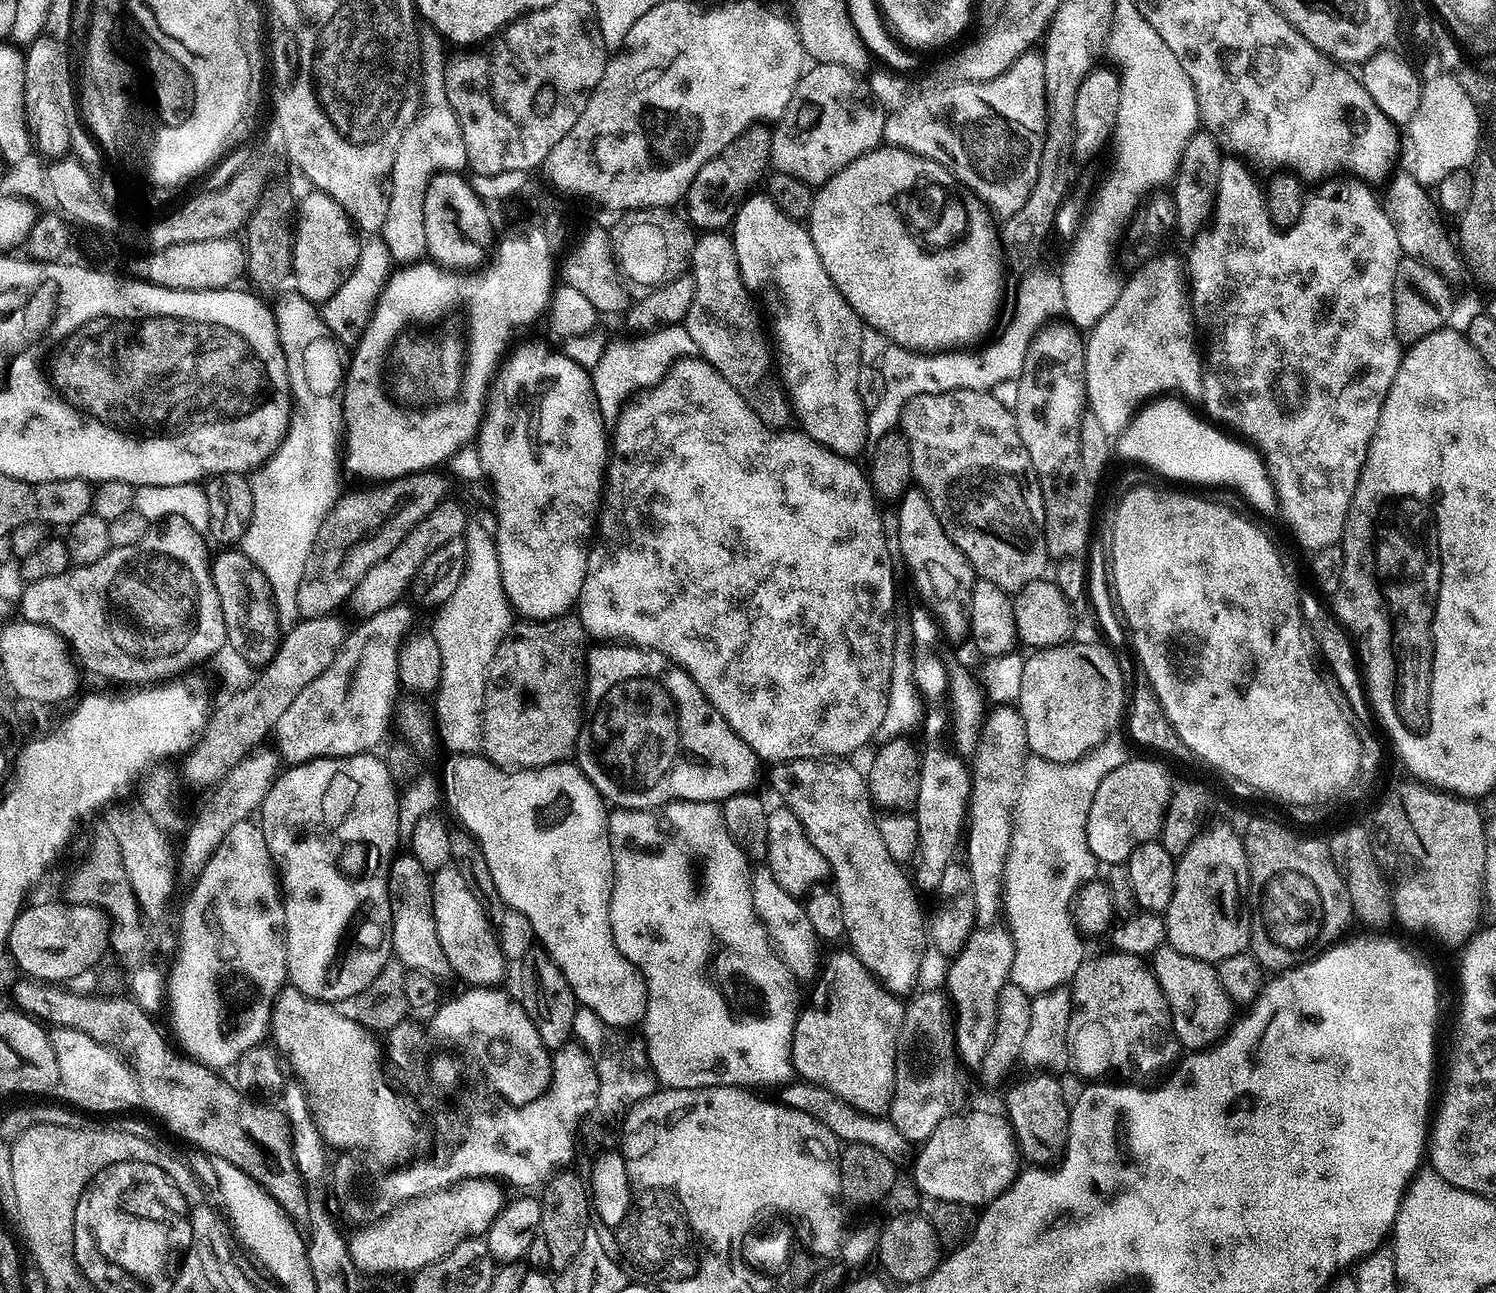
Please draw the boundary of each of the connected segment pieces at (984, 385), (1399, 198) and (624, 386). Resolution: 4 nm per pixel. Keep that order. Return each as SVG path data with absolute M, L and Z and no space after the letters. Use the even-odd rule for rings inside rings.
M1034 262L1023 269L1016 288L1014 308L1008 326L1003 330L1000 340L988 345L984 351L957 350L952 352L952 387L988 391L988 384L997 387L996 380L1008 382L1008 376L1017 381L1025 366L1026 350L1037 333L1050 320L1059 317L1064 310L1062 284L1059 273L1041 262Z
M1412 174L1400 177L1388 192L1388 200L1383 201L1385 212L1392 220L1394 230L1398 234L1398 246L1401 253L1409 260L1417 260L1419 264L1430 266L1441 274L1456 272L1462 268L1462 256L1457 245L1448 237L1444 229L1442 213L1429 189L1419 184Z
M683 323L665 324L663 328L633 336L636 336L633 340L616 340L608 344L600 330L593 330L567 337L562 344L562 351L566 355L578 362L578 366L590 370L600 413L608 422L615 421L620 415L620 409L634 393L657 384L677 360L691 357L696 352L694 342Z

